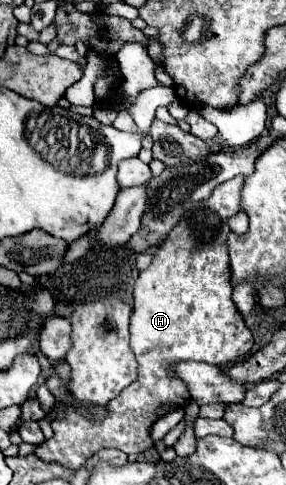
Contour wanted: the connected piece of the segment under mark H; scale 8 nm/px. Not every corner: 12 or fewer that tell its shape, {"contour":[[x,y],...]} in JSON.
{"contour":[[243,175],[185,211],[135,281],[138,378],[87,419],[55,403],[34,454],[79,469],[191,395],[179,361],[241,361],[227,219]]}

